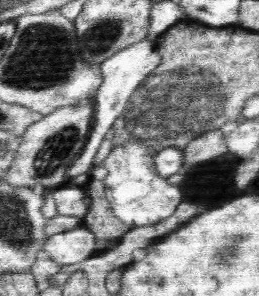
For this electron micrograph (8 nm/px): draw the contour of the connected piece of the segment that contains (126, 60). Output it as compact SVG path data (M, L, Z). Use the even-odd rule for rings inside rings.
M146 37L142 41L136 42L134 45L129 45L126 49L121 49L118 53L105 59L100 64L102 72L102 83L94 95L94 120L90 131L90 139L86 141L80 157L68 167L67 177L78 177L82 173L90 173L90 169L96 166L94 159L100 143L104 141L108 129L113 127L114 122L124 111L131 101L133 93L139 89L139 85L160 65L160 52L157 50L157 41Z

